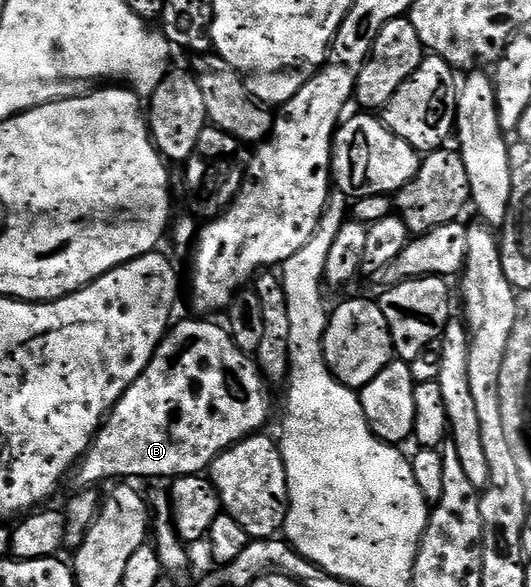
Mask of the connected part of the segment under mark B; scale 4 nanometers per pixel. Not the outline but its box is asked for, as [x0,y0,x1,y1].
[74,318,272,490]

